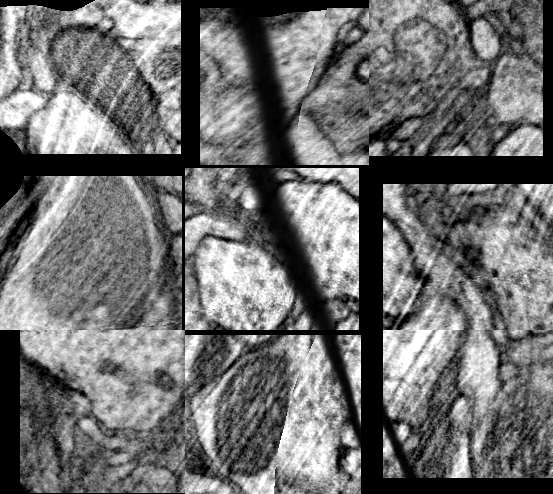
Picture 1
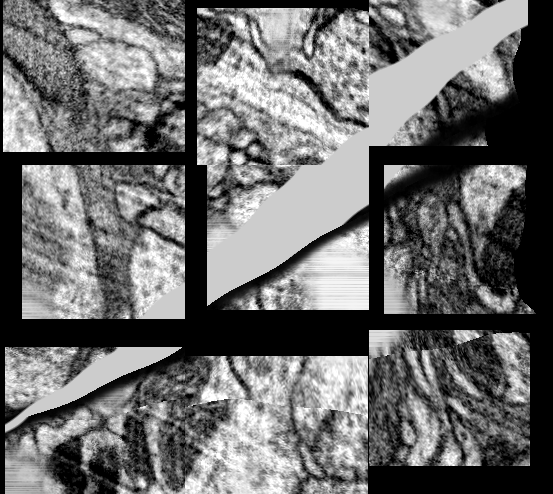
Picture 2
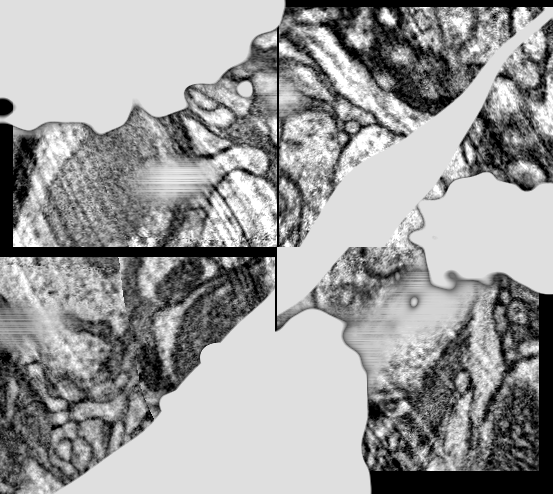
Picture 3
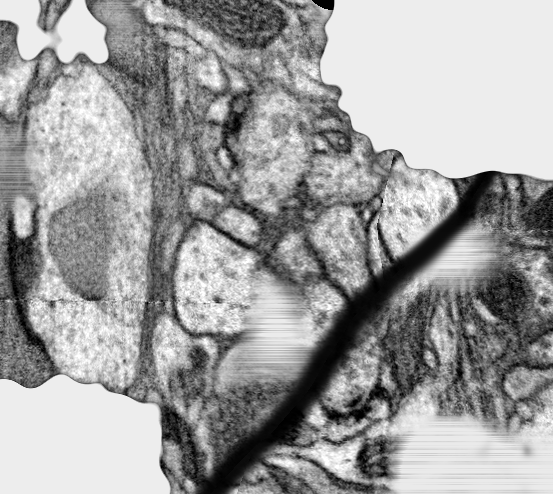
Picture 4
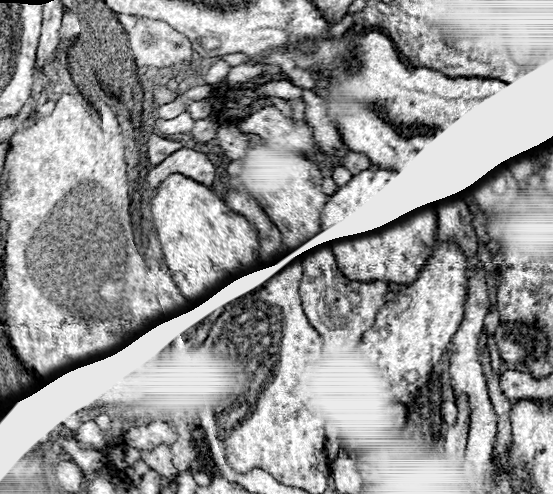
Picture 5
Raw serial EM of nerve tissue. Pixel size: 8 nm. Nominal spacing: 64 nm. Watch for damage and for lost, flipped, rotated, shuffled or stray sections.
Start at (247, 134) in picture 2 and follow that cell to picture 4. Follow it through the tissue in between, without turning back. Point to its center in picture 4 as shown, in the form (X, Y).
(330, 123)

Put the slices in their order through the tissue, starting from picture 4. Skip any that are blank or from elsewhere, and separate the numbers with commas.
4, 2, 5, 3, 1

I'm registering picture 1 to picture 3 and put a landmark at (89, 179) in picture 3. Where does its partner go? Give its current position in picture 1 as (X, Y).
(79, 241)

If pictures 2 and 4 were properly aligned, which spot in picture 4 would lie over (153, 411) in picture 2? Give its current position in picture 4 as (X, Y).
(192, 406)

